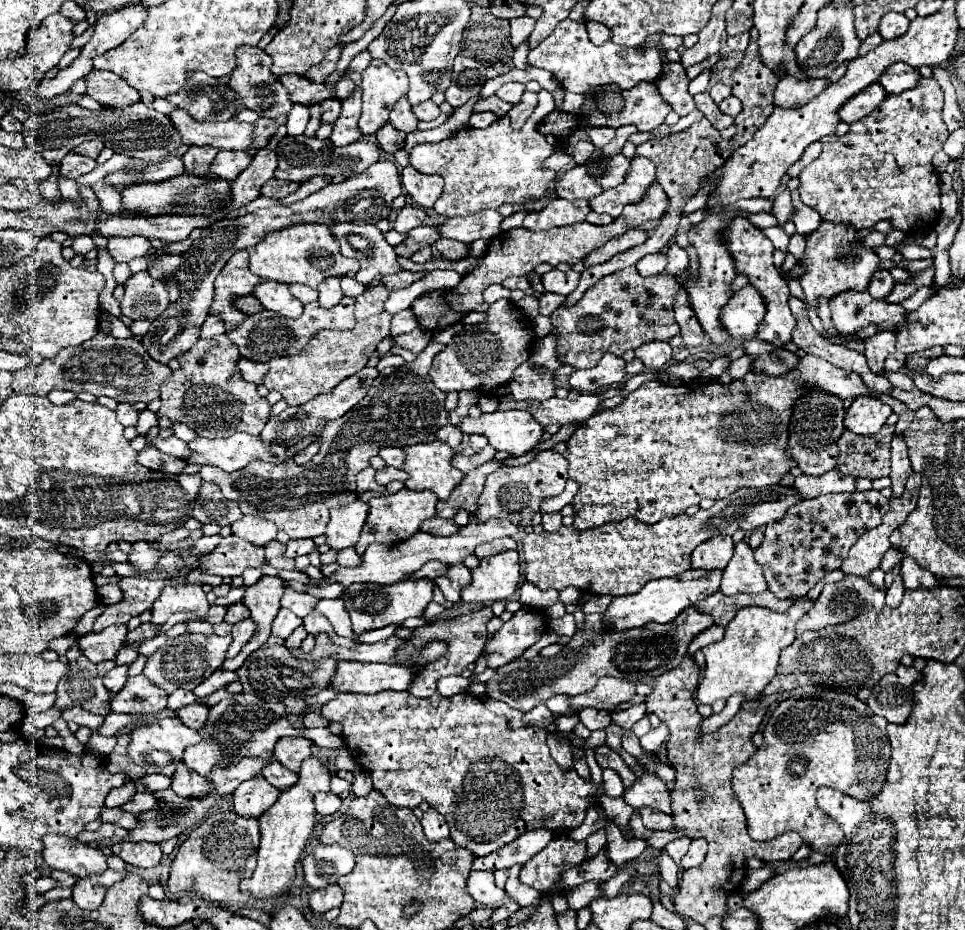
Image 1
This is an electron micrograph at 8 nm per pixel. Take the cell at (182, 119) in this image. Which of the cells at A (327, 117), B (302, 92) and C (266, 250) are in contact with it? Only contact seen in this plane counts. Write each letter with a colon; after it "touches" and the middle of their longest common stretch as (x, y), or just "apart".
A: apart
B: apart
C: apart

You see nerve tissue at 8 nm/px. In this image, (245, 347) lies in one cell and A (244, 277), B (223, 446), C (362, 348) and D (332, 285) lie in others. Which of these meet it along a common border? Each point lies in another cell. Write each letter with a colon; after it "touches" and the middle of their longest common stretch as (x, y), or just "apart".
A: touches (237, 324)
B: apart
C: touches (311, 338)
D: touches (330, 307)

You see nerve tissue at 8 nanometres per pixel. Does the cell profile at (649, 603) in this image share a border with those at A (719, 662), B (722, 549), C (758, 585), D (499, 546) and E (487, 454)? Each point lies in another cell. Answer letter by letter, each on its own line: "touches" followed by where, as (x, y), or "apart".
A: apart
B: touches (705, 570)
C: touches (720, 581)
D: apart
E: apart

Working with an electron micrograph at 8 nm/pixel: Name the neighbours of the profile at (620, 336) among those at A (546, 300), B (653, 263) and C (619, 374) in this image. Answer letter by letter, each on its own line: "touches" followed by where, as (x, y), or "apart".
A: touches (555, 310)
B: touches (644, 275)
C: touches (600, 359)

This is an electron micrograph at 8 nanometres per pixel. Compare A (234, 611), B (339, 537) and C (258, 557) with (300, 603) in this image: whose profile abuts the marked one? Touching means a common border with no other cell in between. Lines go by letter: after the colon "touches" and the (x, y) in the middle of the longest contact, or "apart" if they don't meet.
A: apart
B: apart
C: apart

